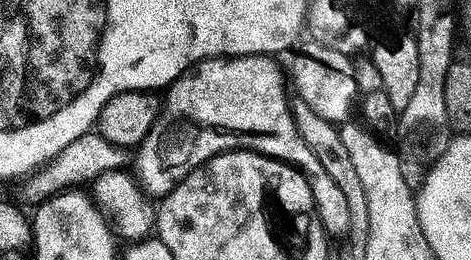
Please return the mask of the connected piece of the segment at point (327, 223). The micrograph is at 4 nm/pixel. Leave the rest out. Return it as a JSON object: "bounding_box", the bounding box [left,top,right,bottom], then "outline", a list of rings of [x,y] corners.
{"bounding_box":[136,55,350,237],"outline":[[[269,55],[207,59],[205,63],[198,64],[170,84],[165,92],[166,108],[165,105],[161,108],[157,123],[137,148],[136,178],[147,195],[165,197],[175,191],[196,168],[203,167],[217,155],[223,155],[229,151],[255,151],[298,168],[309,179],[310,187],[314,190],[314,200],[318,202],[318,215],[322,218],[326,234],[331,237],[337,237],[337,235],[346,237],[350,229],[347,199],[339,186],[324,171],[324,166],[297,131],[297,123],[291,111],[292,95],[288,90],[288,75],[287,72],[286,75],[282,72],[278,62],[277,58]]]}

